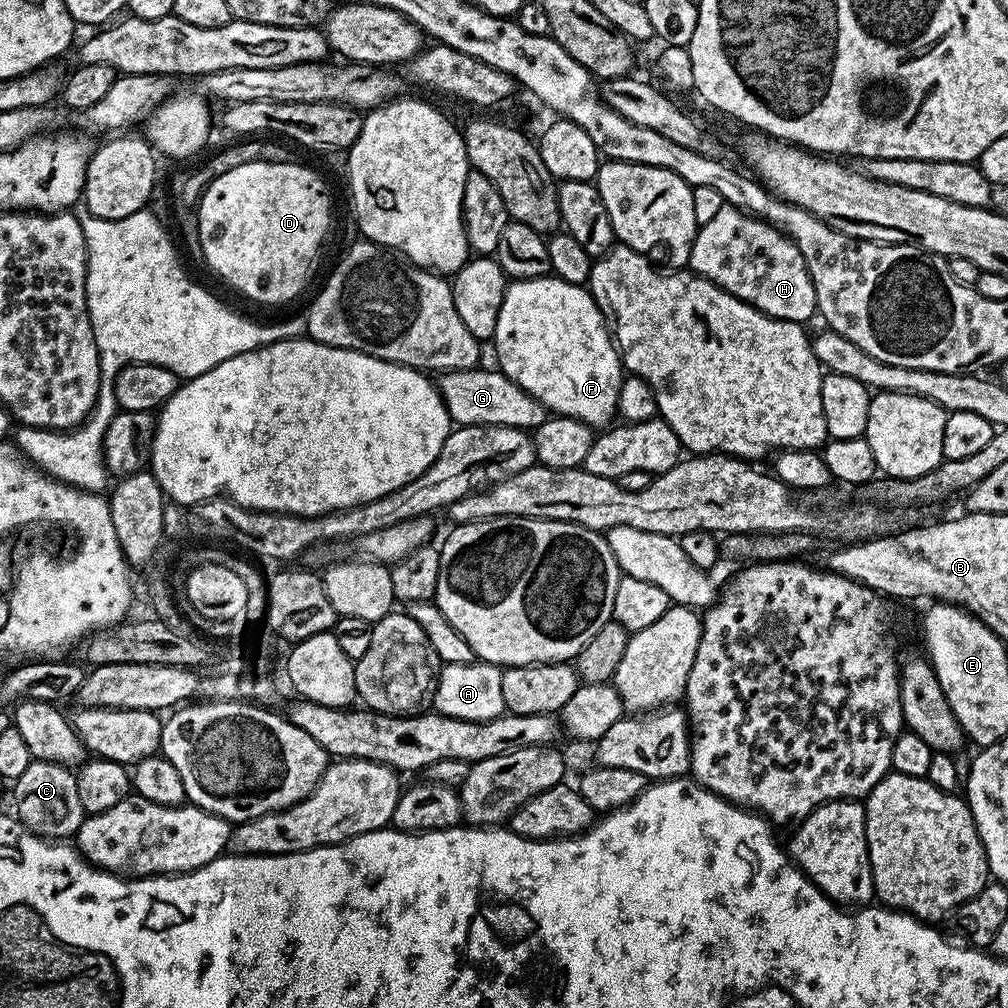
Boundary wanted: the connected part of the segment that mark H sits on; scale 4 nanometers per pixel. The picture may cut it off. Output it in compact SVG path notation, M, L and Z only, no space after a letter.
M725 206L711 222L697 227L687 267L775 320L805 322L817 315L812 279L796 243L741 208Z

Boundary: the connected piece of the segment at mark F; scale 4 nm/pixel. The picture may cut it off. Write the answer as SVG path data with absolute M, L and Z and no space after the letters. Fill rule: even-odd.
M551 274L532 280L513 279L504 291L502 306L498 310L495 344L499 371L538 398L549 413L569 416L593 426L607 425L607 420L617 415L616 402L622 379L620 353L587 287L571 284Z

